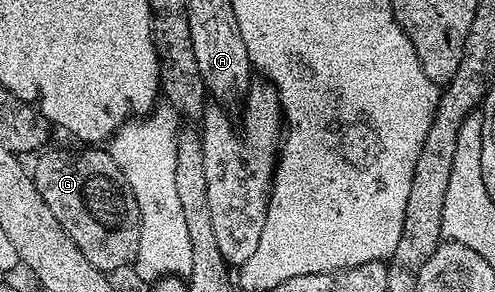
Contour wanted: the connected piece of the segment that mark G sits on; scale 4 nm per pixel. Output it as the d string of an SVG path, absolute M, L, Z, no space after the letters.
M98 146L79 149L79 152L43 151L32 164L36 190L40 190L40 198L56 214L56 222L68 230L68 238L80 246L80 254L92 266L107 274L114 274L117 268L129 269L140 250L140 210L136 198L109 151Z

